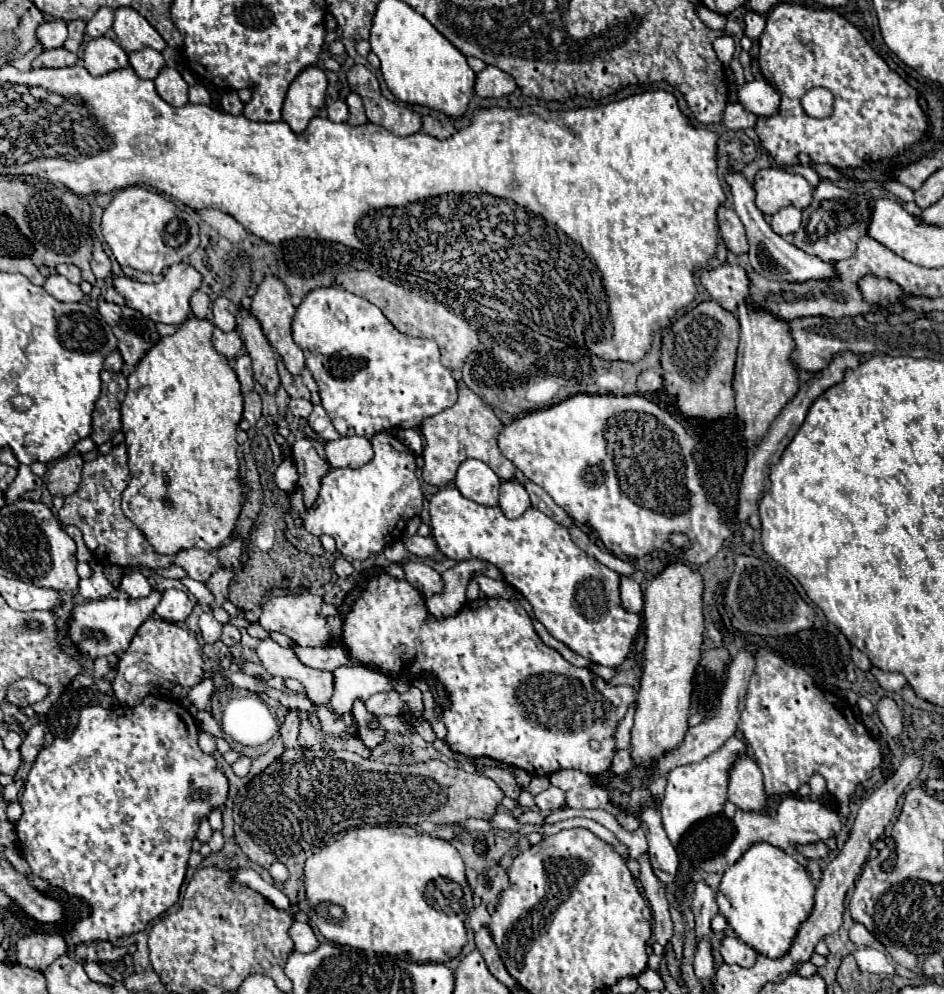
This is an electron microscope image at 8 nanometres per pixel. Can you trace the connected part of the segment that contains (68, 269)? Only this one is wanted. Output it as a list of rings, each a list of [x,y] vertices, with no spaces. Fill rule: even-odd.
[[[59,265],[57,273],[67,277],[71,283],[81,283],[81,271],[75,265]]]

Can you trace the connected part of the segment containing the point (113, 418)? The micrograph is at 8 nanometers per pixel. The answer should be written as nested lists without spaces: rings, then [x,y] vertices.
[[[101,373],[103,389],[101,395],[95,403],[93,411],[93,433],[91,439],[97,445],[103,445],[109,441],[117,431],[121,431],[121,401],[125,399],[127,393],[127,379],[123,373]]]

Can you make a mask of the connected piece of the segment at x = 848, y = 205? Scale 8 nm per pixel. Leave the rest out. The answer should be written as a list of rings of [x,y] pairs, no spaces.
[[[821,181],[813,191],[813,203],[807,209],[803,209],[803,223],[795,233],[793,245],[805,251],[807,255],[815,255],[819,259],[827,261],[847,259],[855,253],[857,239],[867,233],[869,217],[871,217],[869,199],[855,191],[831,185],[831,181]]]

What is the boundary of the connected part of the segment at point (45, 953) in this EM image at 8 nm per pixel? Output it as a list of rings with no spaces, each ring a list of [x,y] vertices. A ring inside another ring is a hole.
[[[33,933],[17,941],[17,963],[45,971],[57,957],[67,953],[67,943],[57,933]]]

